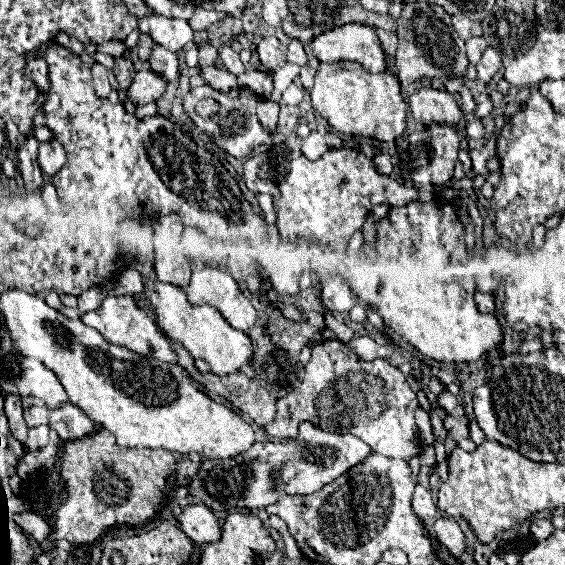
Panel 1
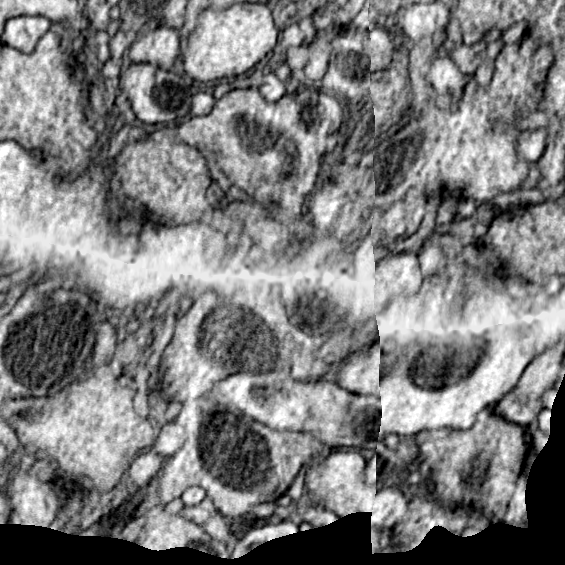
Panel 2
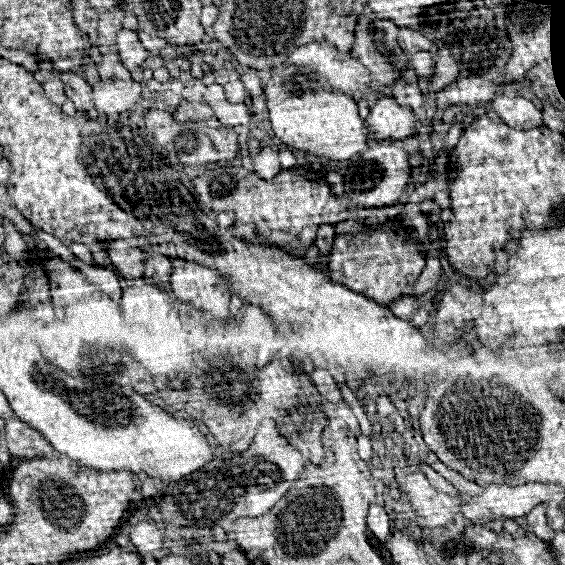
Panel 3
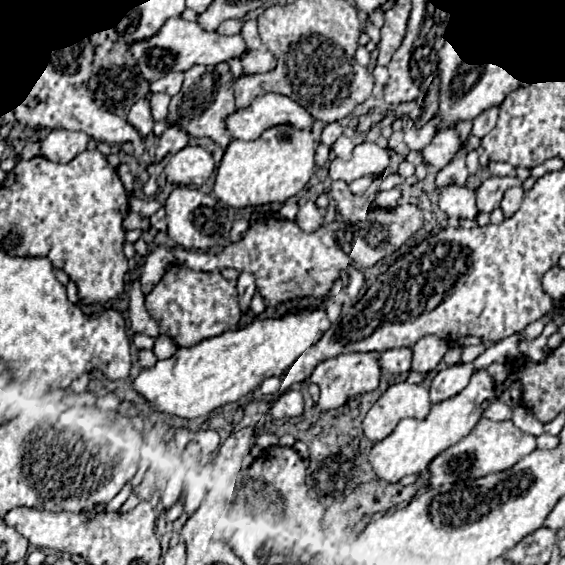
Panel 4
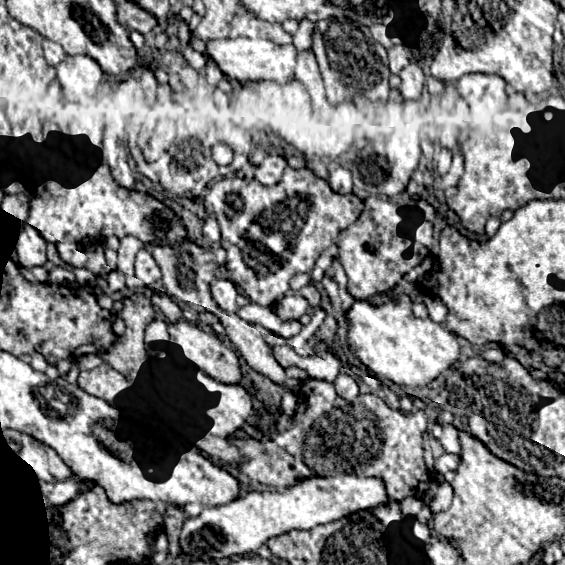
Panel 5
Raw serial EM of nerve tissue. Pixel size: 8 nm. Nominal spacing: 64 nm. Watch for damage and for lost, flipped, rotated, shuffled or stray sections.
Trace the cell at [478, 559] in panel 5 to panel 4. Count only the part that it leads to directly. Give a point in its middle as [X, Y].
[109, 542]

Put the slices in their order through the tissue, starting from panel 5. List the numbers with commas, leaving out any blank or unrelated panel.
5, 2, 1, 4, 3

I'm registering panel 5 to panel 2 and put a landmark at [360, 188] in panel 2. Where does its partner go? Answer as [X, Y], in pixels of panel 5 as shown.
[189, 278]

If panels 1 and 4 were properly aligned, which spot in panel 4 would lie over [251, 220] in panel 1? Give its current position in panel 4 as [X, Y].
[349, 330]

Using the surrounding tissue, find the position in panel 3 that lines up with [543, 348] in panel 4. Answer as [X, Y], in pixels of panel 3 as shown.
[10, 241]

